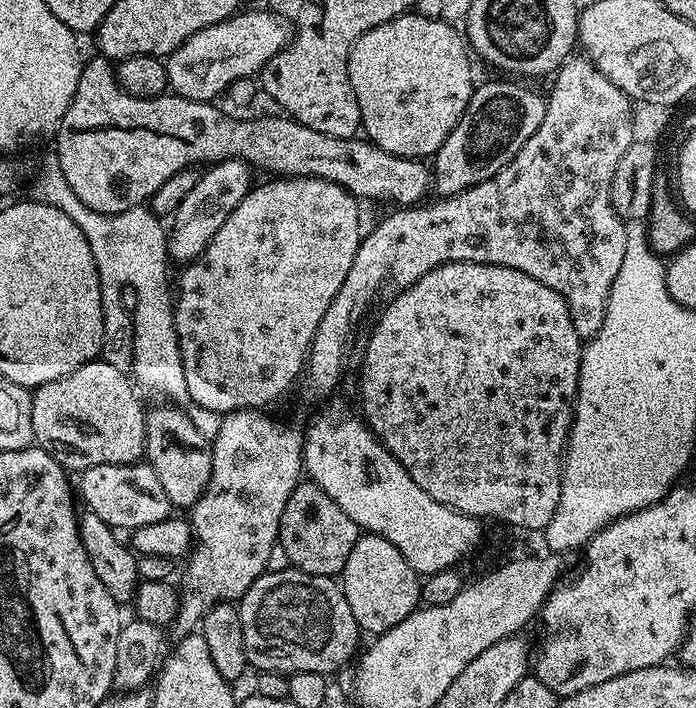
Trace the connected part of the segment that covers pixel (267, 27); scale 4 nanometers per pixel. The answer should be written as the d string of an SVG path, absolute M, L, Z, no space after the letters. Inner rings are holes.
M264 8L243 12L238 12L230 19L215 23L214 26L206 26L198 30L198 34L186 38L186 42L182 42L178 50L174 50L166 57L164 69L168 75L168 86L175 95L191 100L215 101L217 99L215 96L223 91L225 93L234 81L249 79L258 70L263 71L269 61L285 47L290 39L290 30L283 19Z

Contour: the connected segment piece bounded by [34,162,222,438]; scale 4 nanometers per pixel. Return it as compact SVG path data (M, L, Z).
M49 162L41 170L40 177L36 180L34 196L41 204L49 204L62 210L62 214L70 217L78 226L78 230L82 230L82 234L86 234L86 242L90 242L90 254L94 254L94 262L100 275L101 285L124 284L120 286L131 289L136 295L136 304L130 310L130 316L132 316L132 368L130 367L130 372L135 383L141 389L144 387L148 392L157 392L158 395L164 396L160 398L163 398L167 403L181 408L190 418L190 422L194 422L194 426L198 426L198 430L202 430L204 436L209 438L216 436L220 429L221 413L198 407L194 398L190 396L189 387L186 386L186 374L182 370L180 343L176 329L174 292L171 287L168 289L168 267L170 267L168 234L165 225L160 225L163 224L161 217L144 206L131 208L118 214L102 214L98 210L90 210L90 206L86 206L86 202L82 202L78 198L78 194L74 194L74 190L70 190L70 182L66 182L59 167L52 162Z

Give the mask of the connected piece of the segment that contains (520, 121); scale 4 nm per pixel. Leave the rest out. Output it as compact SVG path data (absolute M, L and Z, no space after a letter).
M508 78L500 79L504 80L492 80L489 84L482 85L481 88L479 85L473 91L468 109L462 114L458 126L454 126L454 130L450 130L446 142L442 142L442 146L436 151L430 167L434 192L437 197L453 196L470 186L494 178L494 174L501 172L518 154L518 150L522 150L522 146L526 146L526 138L530 138L530 134L534 134L534 130L538 130L538 126L542 126L542 118L546 114L545 97L539 96L532 88L523 88L520 85L523 83L513 82Z

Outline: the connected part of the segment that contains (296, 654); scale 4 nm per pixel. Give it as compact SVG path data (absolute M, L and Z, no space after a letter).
M291 566L280 572L266 570L252 583L250 590L246 590L244 597L238 601L238 607L248 663L260 672L313 672L328 676L348 663L351 665L357 655L356 647L360 644L362 629L354 618L354 610L350 610L350 602L346 602L343 587L333 577L306 574Z

